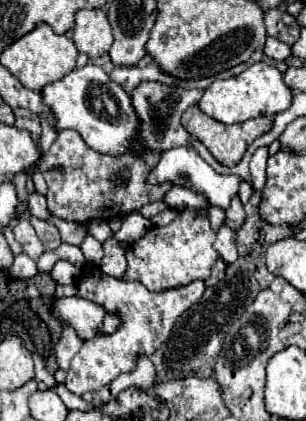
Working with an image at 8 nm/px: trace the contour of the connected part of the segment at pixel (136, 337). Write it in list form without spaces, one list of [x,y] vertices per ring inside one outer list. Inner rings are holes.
[[[91,265],[85,275],[77,279],[77,297],[93,301],[101,305],[107,313],[115,313],[121,319],[121,325],[113,333],[97,333],[95,339],[83,341],[79,353],[73,357],[71,367],[67,371],[65,387],[83,395],[86,392],[96,392],[101,387],[109,385],[121,373],[129,373],[135,369],[139,357],[149,357],[157,351],[169,337],[173,323],[201,299],[205,291],[203,281],[193,281],[185,287],[175,287],[167,291],[153,293],[139,281],[123,281],[105,275],[97,265]]]

